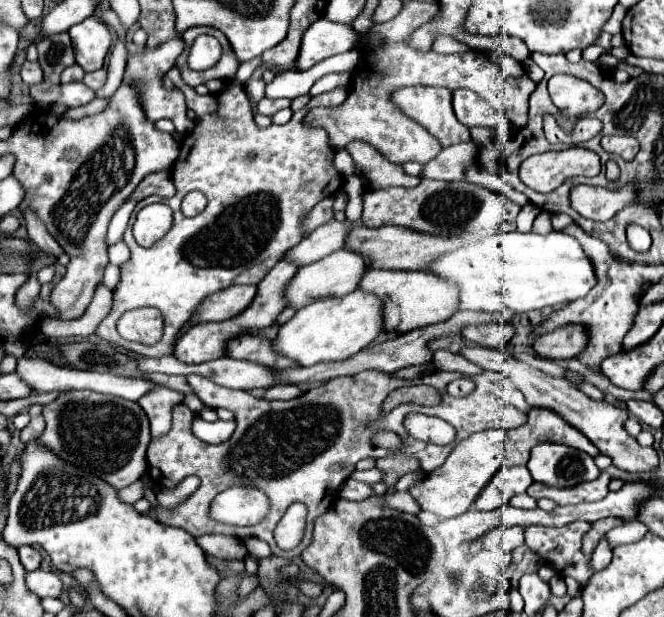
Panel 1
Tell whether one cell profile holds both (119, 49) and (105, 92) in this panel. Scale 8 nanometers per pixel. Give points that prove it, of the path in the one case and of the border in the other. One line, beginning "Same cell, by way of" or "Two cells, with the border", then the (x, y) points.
Same cell, by way of (107, 90)

